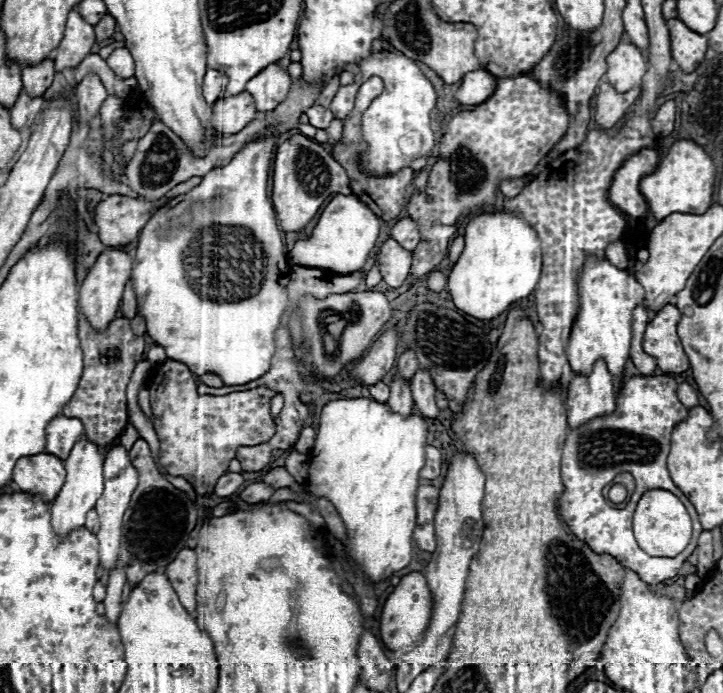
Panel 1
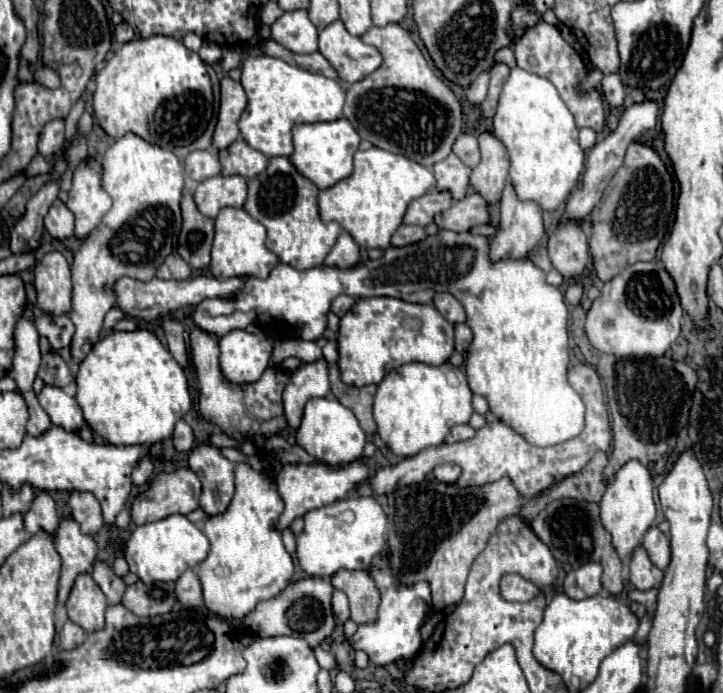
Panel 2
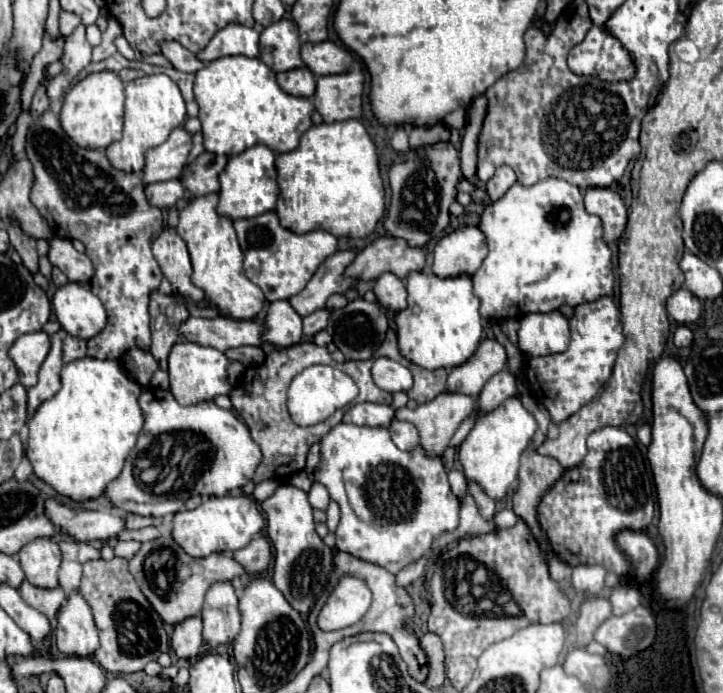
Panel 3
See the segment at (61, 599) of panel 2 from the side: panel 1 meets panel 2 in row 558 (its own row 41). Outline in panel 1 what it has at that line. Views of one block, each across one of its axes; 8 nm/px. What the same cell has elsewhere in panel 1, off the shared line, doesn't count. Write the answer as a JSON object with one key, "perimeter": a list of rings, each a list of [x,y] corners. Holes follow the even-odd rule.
{"perimeter":[[[74,8],[68,14],[68,24],[66,24],[66,32],[64,38],[60,42],[60,46],[56,48],[56,72],[62,72],[66,68],[76,68],[88,54],[92,44],[96,42],[94,36],[94,26],[88,24],[78,10]]]}

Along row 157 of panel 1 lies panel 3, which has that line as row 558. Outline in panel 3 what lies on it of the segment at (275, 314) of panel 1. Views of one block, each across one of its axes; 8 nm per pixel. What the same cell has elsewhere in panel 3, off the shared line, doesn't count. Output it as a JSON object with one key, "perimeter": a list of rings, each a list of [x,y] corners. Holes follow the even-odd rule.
{"perimeter":[[[256,536],[248,546],[236,550],[232,554],[250,574],[258,574],[258,572],[264,572],[270,564],[270,558],[272,558],[272,552],[270,552],[270,544],[264,536]]]}

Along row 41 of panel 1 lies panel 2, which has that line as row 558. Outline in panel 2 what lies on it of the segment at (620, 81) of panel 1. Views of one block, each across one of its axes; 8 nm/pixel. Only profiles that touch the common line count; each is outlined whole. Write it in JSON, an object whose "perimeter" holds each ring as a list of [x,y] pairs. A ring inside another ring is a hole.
{"perimeter":[[[630,460],[616,472],[614,480],[608,484],[606,494],[600,502],[602,524],[610,532],[612,544],[622,560],[630,558],[632,550],[642,542],[642,536],[646,534],[646,530],[652,526],[652,522],[656,518],[652,488],[654,488],[654,484],[652,484],[650,470],[642,462]]]}

